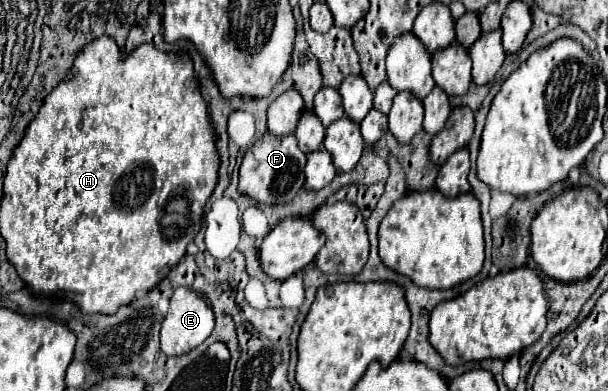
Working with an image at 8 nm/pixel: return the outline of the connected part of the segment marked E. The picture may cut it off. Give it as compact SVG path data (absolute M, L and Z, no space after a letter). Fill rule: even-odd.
M179 287L171 297L169 313L165 315L165 321L161 325L161 351L167 355L183 355L197 345L201 345L213 331L215 317L211 309L211 301L203 297L203 293L197 293L189 287Z

